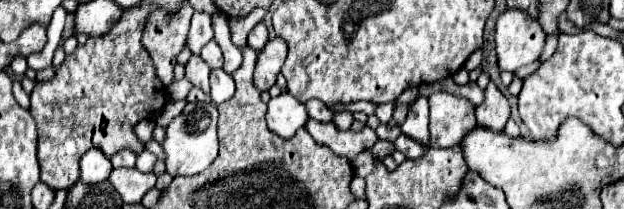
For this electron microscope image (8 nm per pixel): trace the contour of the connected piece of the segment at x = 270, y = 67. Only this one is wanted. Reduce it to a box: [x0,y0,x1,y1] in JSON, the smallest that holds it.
[254,36,288,90]

